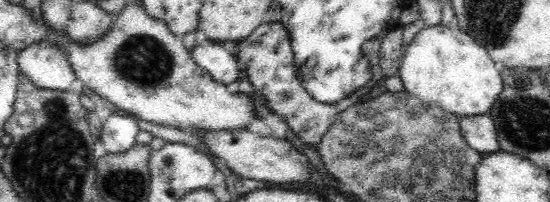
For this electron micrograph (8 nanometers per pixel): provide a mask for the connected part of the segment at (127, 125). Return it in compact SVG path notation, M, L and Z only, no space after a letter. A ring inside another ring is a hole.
M112 114L103 124L100 142L110 154L122 154L136 144L140 128L132 115Z

